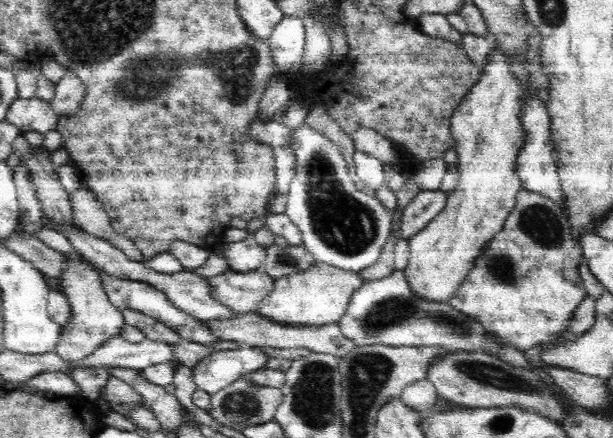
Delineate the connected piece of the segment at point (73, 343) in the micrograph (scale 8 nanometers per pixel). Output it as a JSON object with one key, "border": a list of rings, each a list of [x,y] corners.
{"border":[[[67,258],[68,264],[59,276],[59,281],[61,281],[63,297],[67,299],[69,311],[71,311],[71,319],[69,323],[62,326],[63,333],[54,351],[61,359],[75,363],[91,355],[103,341],[119,336],[121,327],[126,323],[121,310],[109,301],[103,283],[101,283],[101,271],[83,260]]]}

